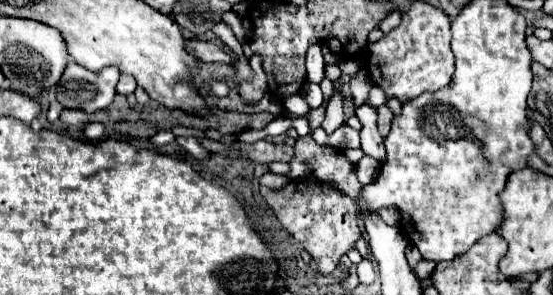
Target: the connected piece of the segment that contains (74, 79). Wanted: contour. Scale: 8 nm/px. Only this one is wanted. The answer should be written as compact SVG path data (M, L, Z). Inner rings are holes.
M69 63L55 87L57 101L67 109L95 113L111 105L117 81L119 69L113 65L93 73L77 63Z

